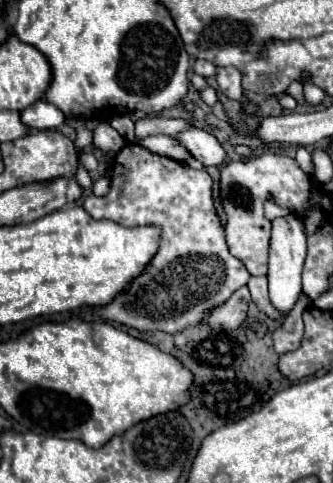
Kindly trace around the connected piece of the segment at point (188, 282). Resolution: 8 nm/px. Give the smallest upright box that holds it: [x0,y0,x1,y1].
[83,145,249,333]

